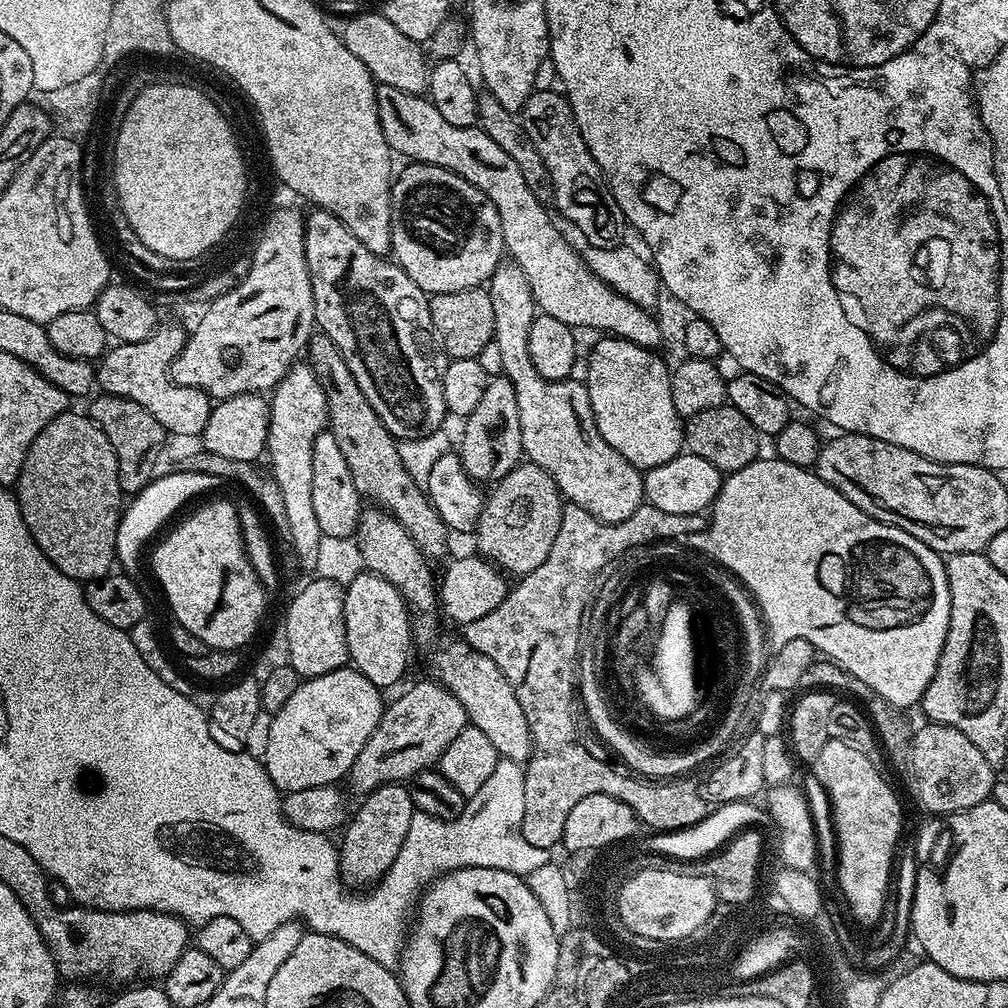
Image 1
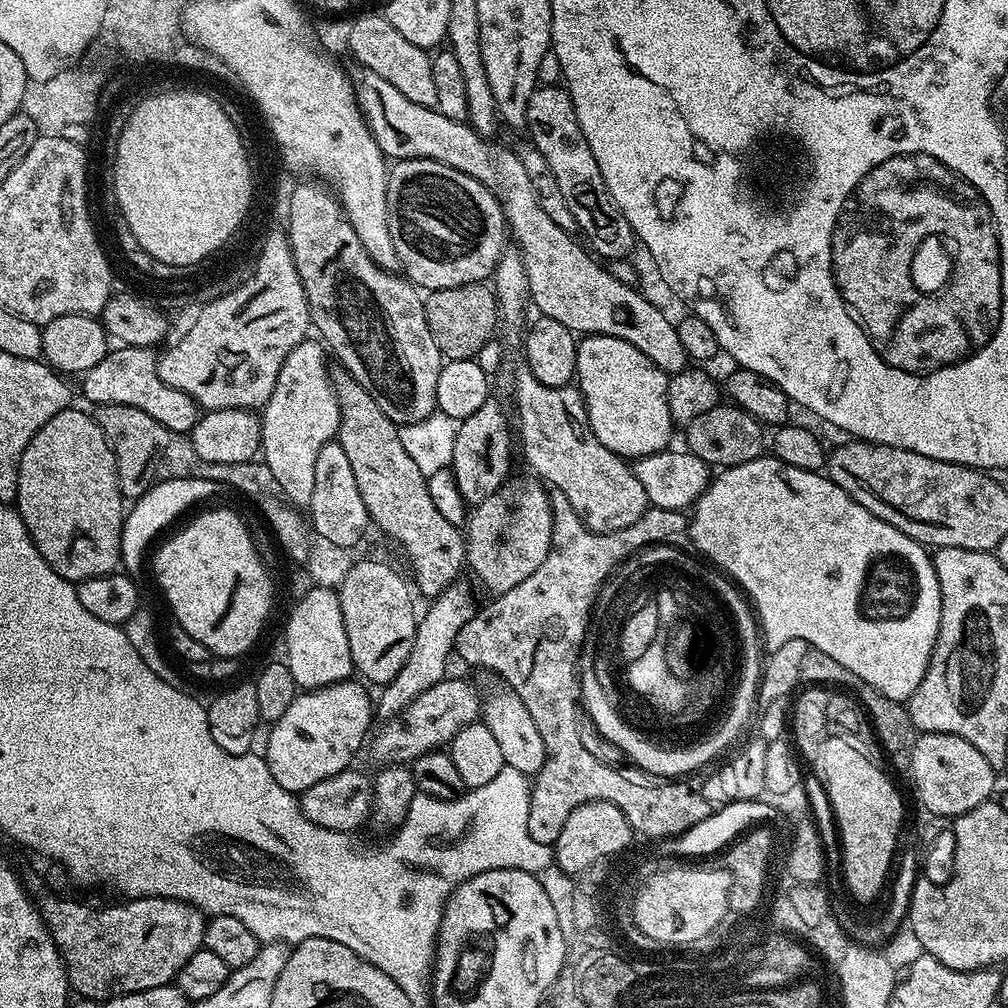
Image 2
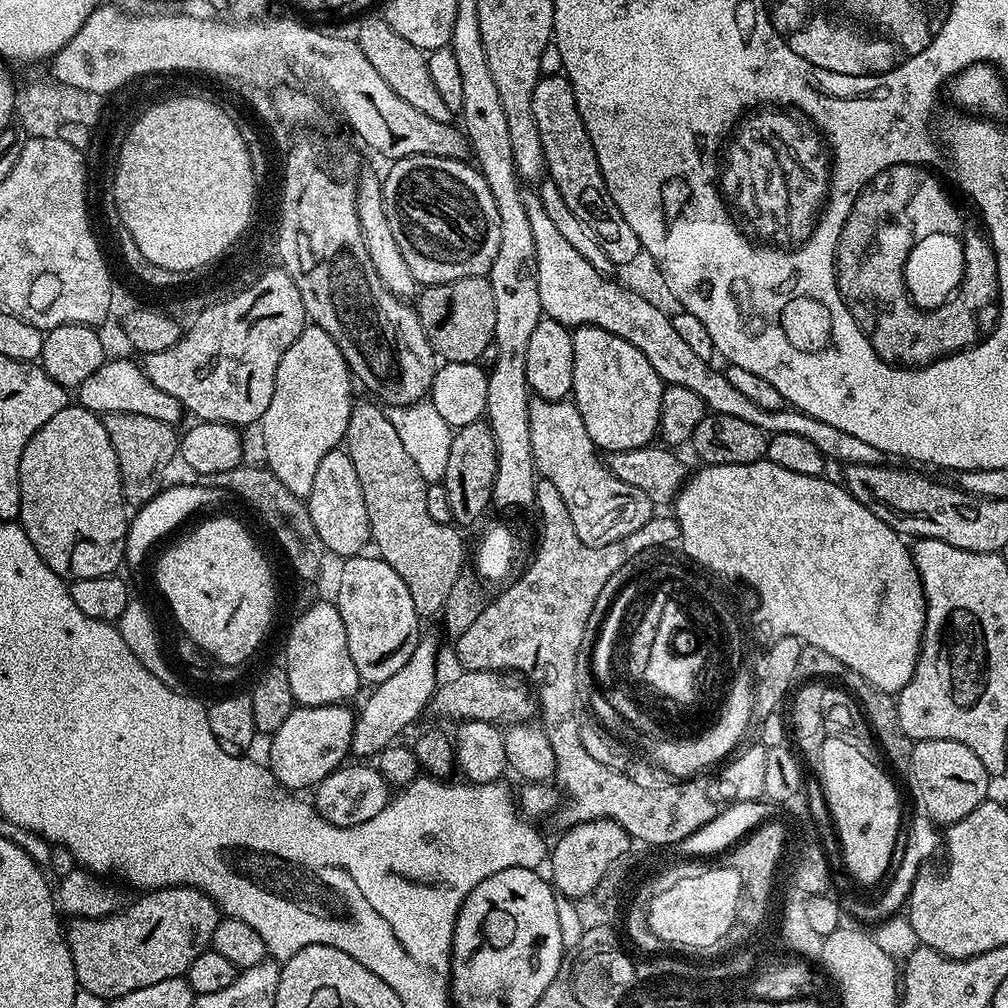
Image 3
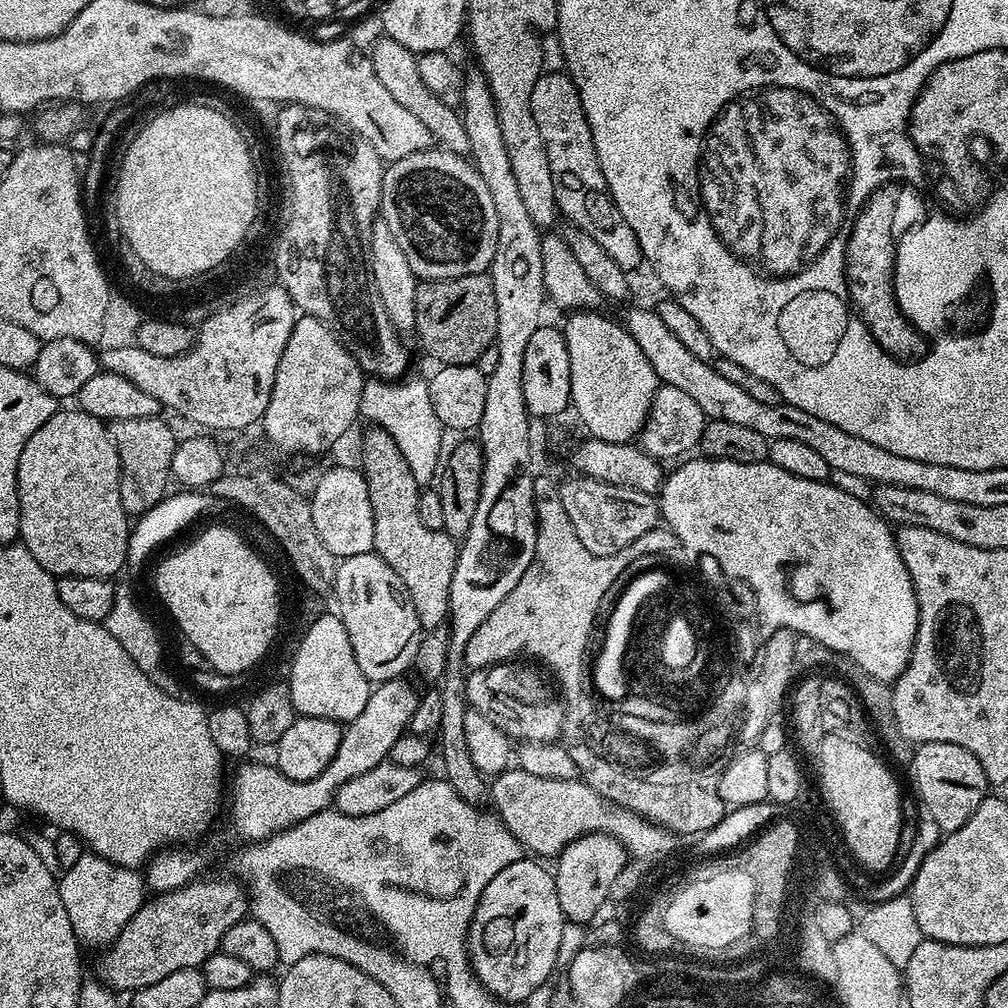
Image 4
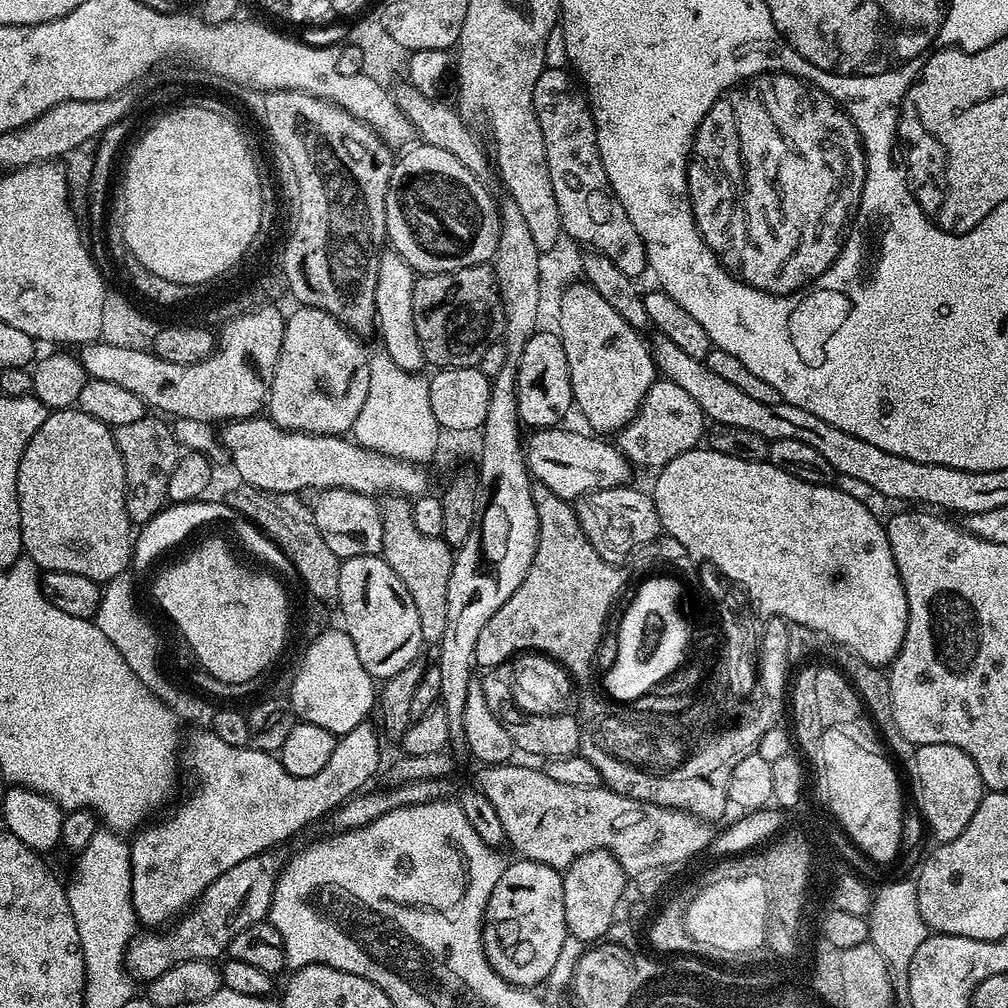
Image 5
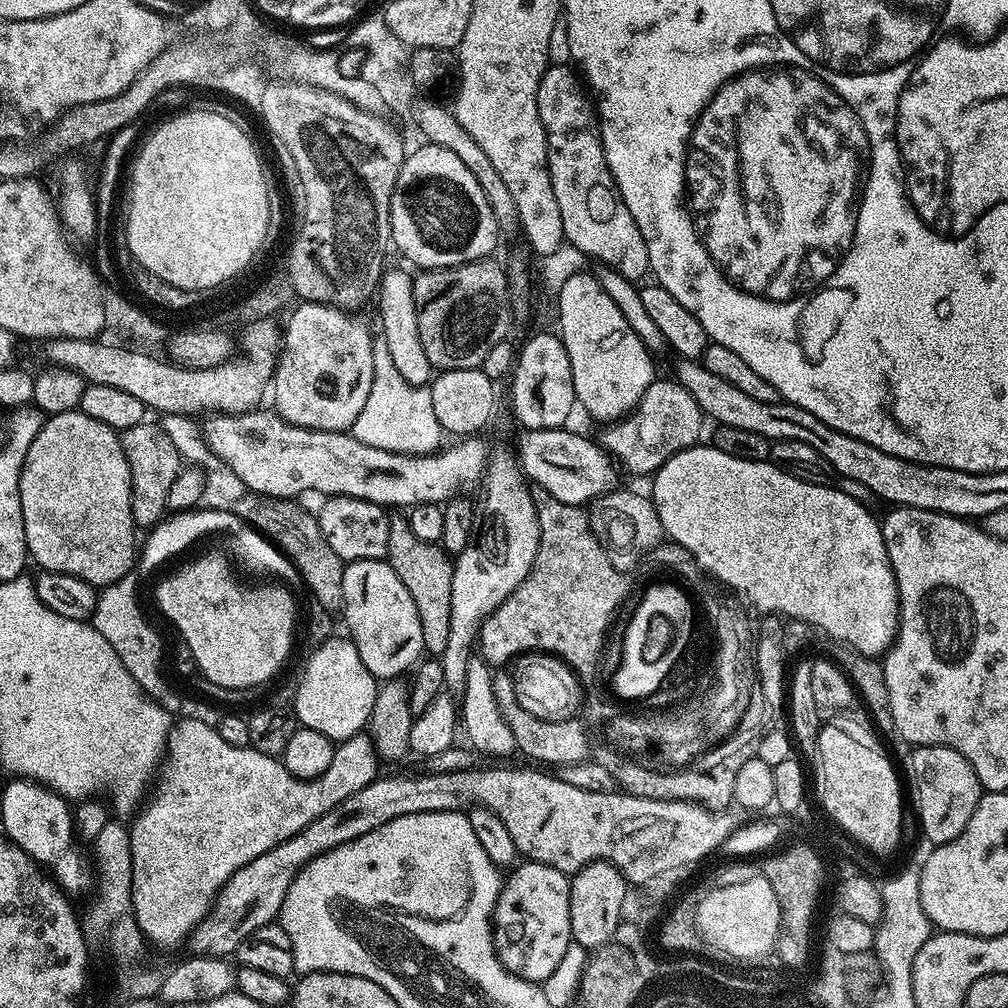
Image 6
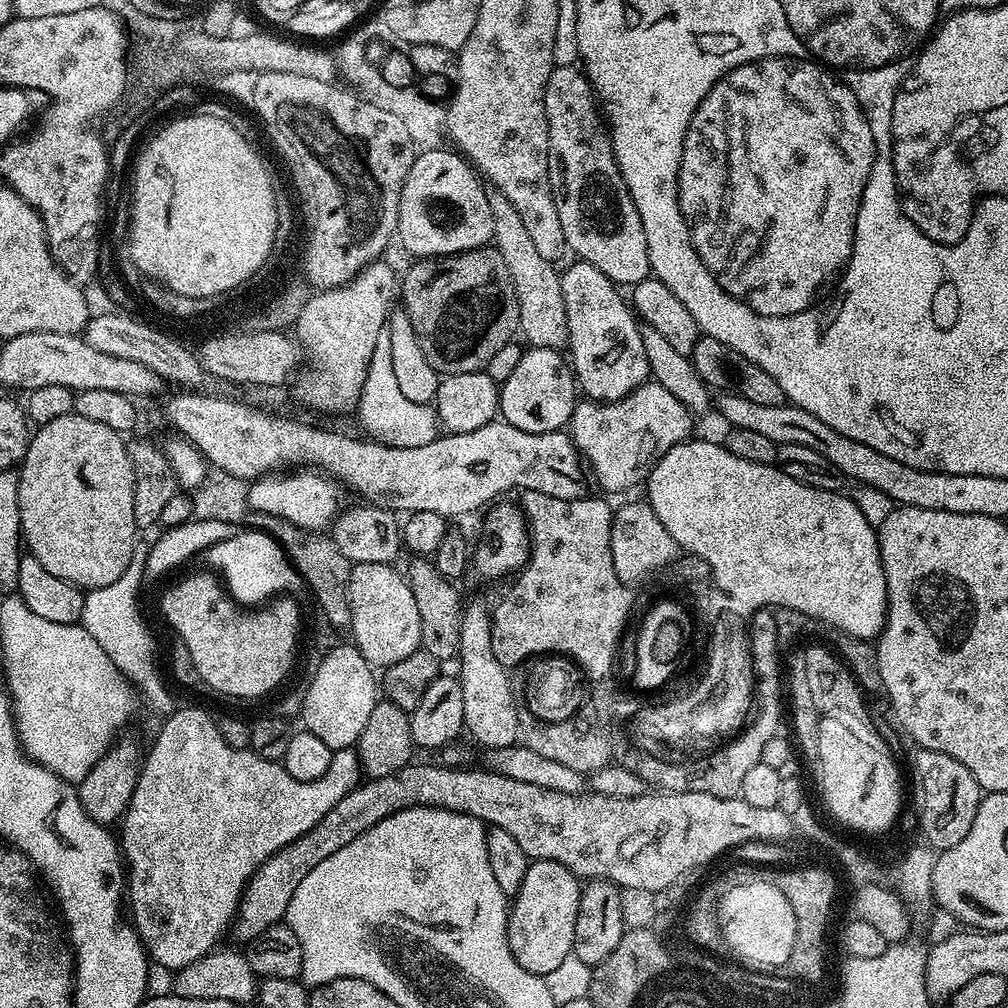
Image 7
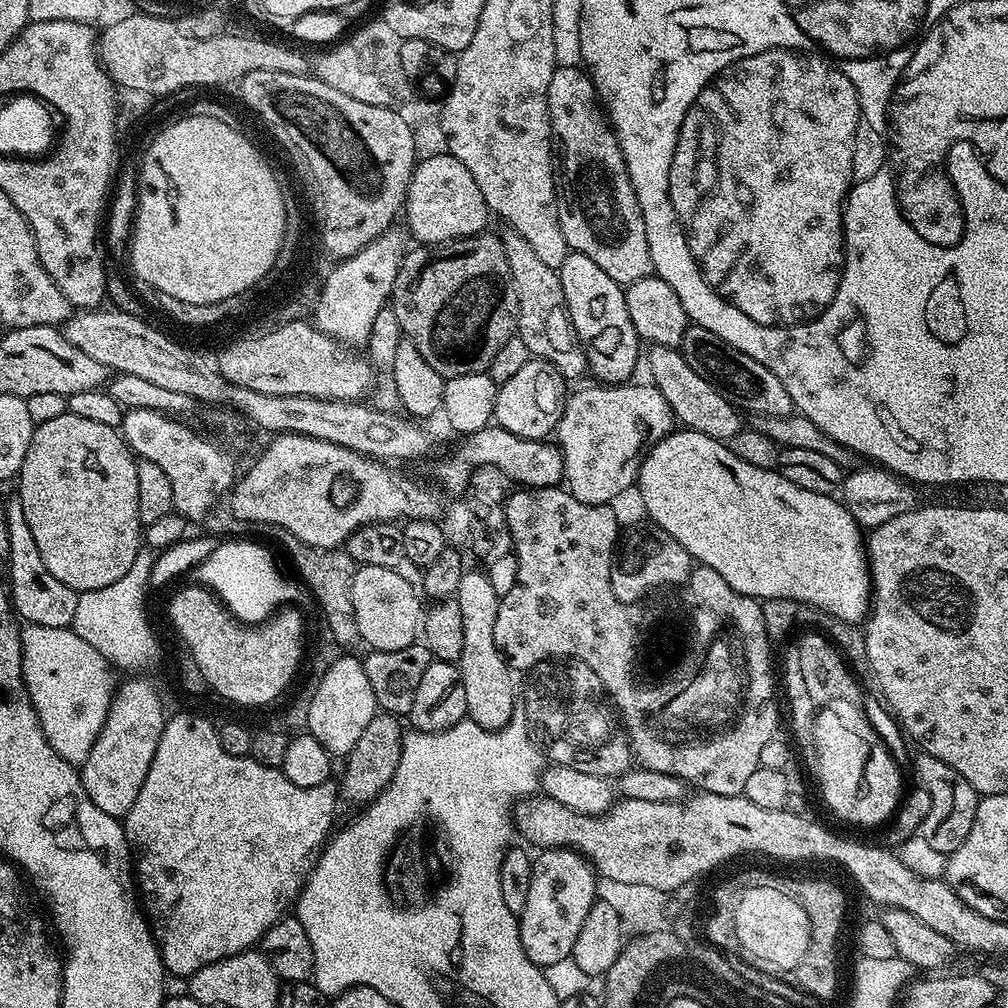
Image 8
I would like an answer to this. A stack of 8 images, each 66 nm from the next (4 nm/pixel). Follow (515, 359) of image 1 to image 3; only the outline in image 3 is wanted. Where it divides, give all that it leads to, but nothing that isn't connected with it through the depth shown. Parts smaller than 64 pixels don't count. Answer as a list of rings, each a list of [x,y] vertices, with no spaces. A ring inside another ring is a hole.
[[[529,399],[528,417],[530,418],[530,446],[534,454],[536,471],[543,479],[554,482],[558,494],[562,494],[562,502],[566,502],[570,510],[570,522],[574,522],[574,530],[578,530],[578,538],[582,538],[586,546],[601,548],[610,542],[618,542],[634,534],[634,530],[642,530],[646,522],[654,519],[652,500],[646,498],[642,490],[637,490],[635,486],[622,482],[622,478],[614,478],[614,474],[602,459],[596,443],[592,441],[590,434],[586,434],[586,422],[582,422],[582,414],[578,414],[575,403],[571,399]]]

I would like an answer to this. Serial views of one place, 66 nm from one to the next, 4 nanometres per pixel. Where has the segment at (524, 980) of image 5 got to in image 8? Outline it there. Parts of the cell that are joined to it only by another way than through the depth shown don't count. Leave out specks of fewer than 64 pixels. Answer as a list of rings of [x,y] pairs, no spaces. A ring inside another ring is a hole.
[[[549,848],[535,857],[530,880],[530,894],[524,911],[519,913],[520,937],[526,954],[541,966],[571,957],[574,942],[598,897],[597,873],[581,853],[567,848]],[[593,872],[593,873],[592,873]]]

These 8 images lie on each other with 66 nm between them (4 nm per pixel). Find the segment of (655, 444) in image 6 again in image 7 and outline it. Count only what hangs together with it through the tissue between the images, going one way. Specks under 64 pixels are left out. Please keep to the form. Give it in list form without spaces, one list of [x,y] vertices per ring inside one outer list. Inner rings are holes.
[[[645,382],[621,400],[581,399],[572,411],[570,435],[597,486],[604,492],[624,492],[641,483],[645,470],[693,435],[692,420],[693,413],[666,386]]]

